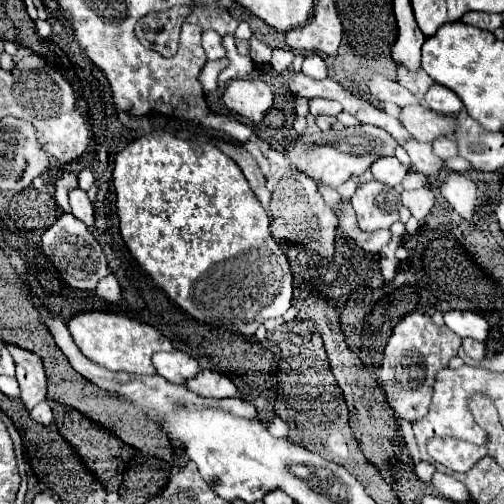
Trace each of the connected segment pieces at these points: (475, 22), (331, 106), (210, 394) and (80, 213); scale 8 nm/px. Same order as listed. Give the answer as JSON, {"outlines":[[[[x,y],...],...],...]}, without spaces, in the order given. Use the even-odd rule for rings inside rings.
{"outlines":[[[[467,12],[461,16],[463,24],[477,26],[481,30],[495,32],[501,26],[501,14],[491,14],[491,12]]],[[[315,98],[315,100],[309,100],[309,106],[311,106],[311,114],[313,116],[321,116],[321,114],[339,114],[335,112],[335,106],[339,106],[337,102],[327,102],[325,98]]],[[[201,370],[201,374],[197,374],[185,386],[191,392],[195,392],[197,396],[207,396],[207,398],[233,398],[233,396],[237,396],[235,384],[225,374],[219,374],[213,370]]],[[[79,186],[71,188],[69,190],[69,206],[71,206],[71,212],[75,218],[85,222],[87,226],[93,224],[93,206],[91,206],[85,190],[81,190]]]]}

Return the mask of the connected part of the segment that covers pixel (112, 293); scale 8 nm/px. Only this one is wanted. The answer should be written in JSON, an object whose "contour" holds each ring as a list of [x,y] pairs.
{"contour":[[[113,274],[101,278],[97,282],[95,292],[97,292],[97,296],[101,296],[103,300],[109,300],[109,302],[119,302],[119,298],[121,298],[121,288],[119,288],[117,278]]]}

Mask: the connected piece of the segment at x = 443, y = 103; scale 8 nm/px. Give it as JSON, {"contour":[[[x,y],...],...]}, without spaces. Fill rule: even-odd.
{"contour":[[[433,84],[425,94],[427,106],[439,114],[457,114],[463,106],[463,102],[457,98],[453,90],[447,90],[445,86]]]}

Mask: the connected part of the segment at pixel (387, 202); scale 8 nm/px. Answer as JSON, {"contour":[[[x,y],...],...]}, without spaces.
{"contour":[[[375,180],[359,184],[351,202],[357,212],[361,230],[373,232],[381,228],[391,228],[391,224],[399,220],[397,192],[387,184],[379,184]]]}

